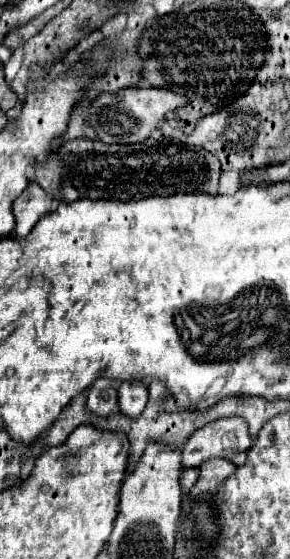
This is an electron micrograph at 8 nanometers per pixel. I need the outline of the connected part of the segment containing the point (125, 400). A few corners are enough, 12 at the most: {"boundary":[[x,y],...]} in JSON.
{"boundary":[[133,381],[119,387],[119,411],[137,419],[147,389]]}

